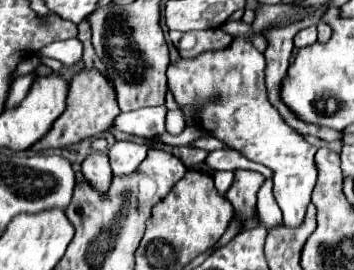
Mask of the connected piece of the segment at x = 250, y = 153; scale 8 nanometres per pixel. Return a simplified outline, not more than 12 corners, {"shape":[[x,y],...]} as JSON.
{"shape":[[247,36],[169,66],[177,104],[273,170],[287,228],[311,202],[317,148],[269,104]]}

